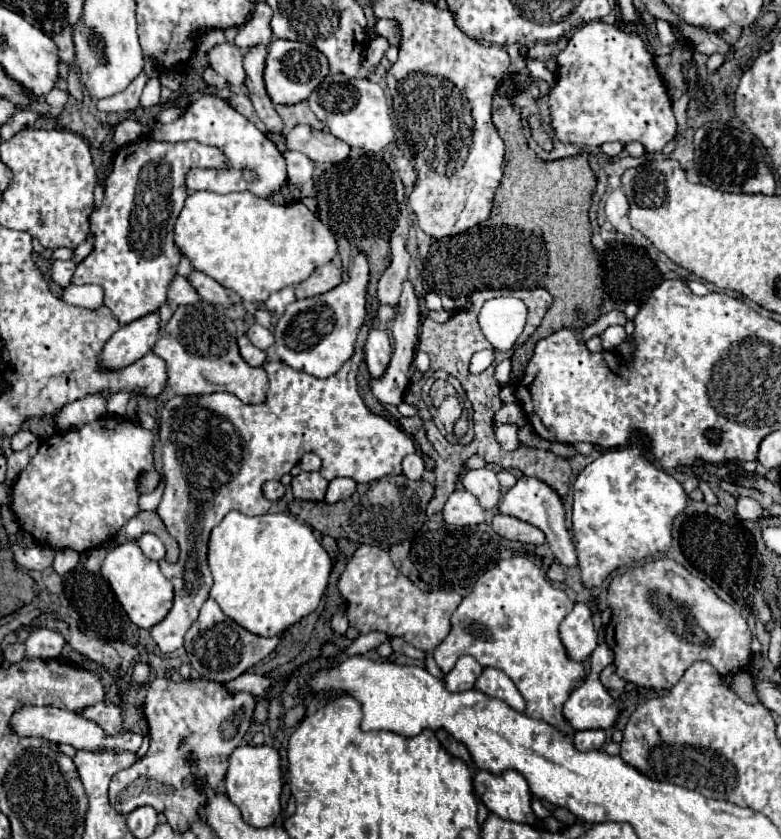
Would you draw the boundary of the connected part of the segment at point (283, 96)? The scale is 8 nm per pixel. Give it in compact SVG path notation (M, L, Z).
M278 39L270 45L266 67L264 67L264 85L274 105L294 105L304 99L318 87L318 83L328 75L328 61L318 49L310 49L306 43Z

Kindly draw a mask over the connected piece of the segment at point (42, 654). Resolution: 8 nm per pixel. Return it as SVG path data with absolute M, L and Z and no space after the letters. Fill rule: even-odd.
M38 629L26 639L26 659L54 659L60 655L64 639L60 633L50 629Z

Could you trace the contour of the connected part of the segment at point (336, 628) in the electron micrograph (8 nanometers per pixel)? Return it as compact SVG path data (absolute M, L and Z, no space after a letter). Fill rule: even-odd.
M340 611L340 613L332 615L332 619L330 619L330 625L332 625L332 631L334 631L334 633L338 633L338 635L344 635L344 633L346 633L346 629L350 627L344 611Z

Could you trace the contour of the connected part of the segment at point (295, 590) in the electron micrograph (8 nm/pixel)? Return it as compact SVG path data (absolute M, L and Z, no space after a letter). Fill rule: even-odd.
M230 511L210 533L208 565L214 577L210 597L220 605L224 615L260 637L278 635L302 617L310 615L318 607L332 571L332 561L324 547L316 541L312 529L286 513L250 517L240 511Z

